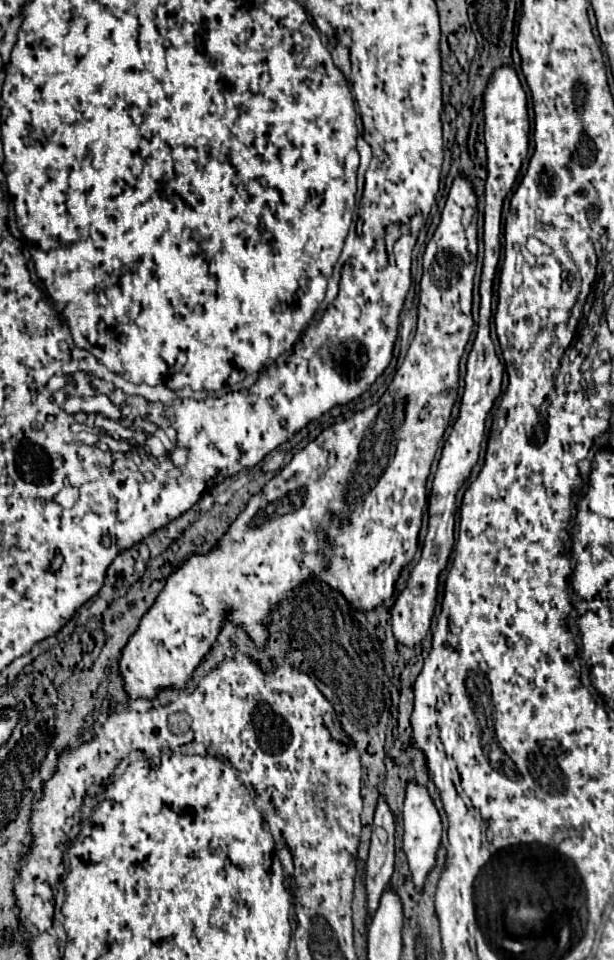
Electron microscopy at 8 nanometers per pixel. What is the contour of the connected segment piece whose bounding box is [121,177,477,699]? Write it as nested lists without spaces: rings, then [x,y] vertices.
[[[457,177],[441,211],[441,223],[423,253],[417,331],[387,391],[375,405],[355,413],[343,423],[323,429],[317,439],[295,453],[291,463],[287,463],[261,493],[251,497],[245,511],[233,521],[233,527],[229,527],[221,551],[197,555],[197,559],[189,559],[177,575],[169,577],[165,591],[161,591],[157,603],[149,609],[149,615],[141,619],[141,631],[129,639],[121,655],[121,675],[125,679],[125,689],[133,699],[153,699],[165,685],[183,689],[191,679],[193,669],[217,639],[221,611],[225,611],[225,607],[233,607],[229,613],[233,615],[233,623],[251,633],[257,647],[263,647],[269,631],[261,627],[261,619],[309,577],[329,579],[329,583],[333,583],[333,587],[337,587],[337,591],[341,591],[359,611],[369,611],[393,595],[401,569],[417,551],[423,505],[427,503],[425,483],[459,391],[459,359],[473,331],[471,291],[475,255],[477,199],[471,183],[465,177]]]

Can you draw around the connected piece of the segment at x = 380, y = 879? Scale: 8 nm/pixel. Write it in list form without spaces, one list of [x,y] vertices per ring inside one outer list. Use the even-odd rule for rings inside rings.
[[[379,795],[375,819],[373,819],[373,835],[371,849],[367,859],[367,899],[369,911],[377,909],[381,891],[385,891],[395,867],[395,819],[385,801],[385,795]]]

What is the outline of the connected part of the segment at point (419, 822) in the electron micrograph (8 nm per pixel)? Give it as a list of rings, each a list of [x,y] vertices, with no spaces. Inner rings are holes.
[[[409,781],[407,783],[407,793],[405,793],[405,805],[403,805],[403,823],[405,823],[405,837],[403,837],[403,851],[407,855],[407,865],[415,883],[415,889],[419,893],[425,891],[425,883],[427,883],[427,875],[429,871],[435,867],[437,861],[437,851],[441,847],[441,833],[443,833],[443,825],[441,825],[441,817],[439,811],[433,803],[433,797],[429,795],[427,787],[419,785],[417,781]]]

